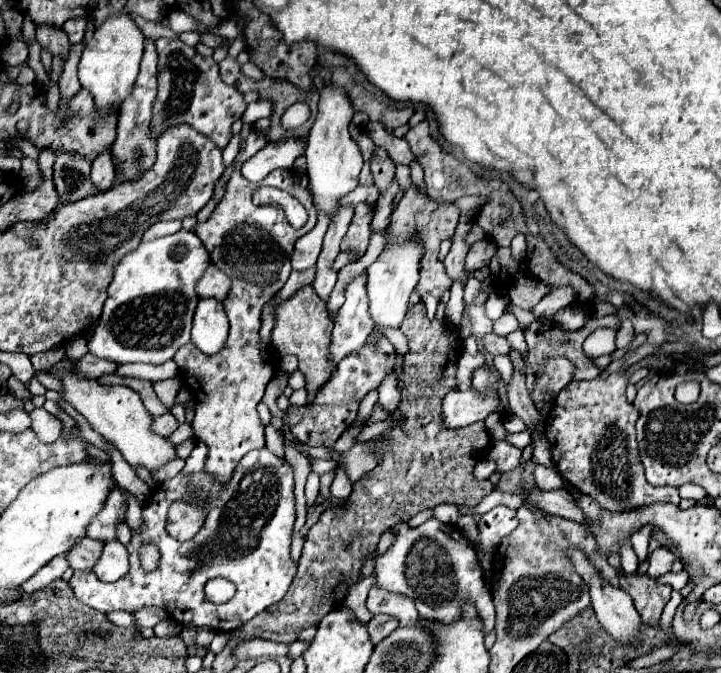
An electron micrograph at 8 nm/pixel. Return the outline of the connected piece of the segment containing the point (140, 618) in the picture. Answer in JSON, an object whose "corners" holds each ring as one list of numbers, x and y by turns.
{"corners":[[142,608,142,612,134,612,138,628,140,626,150,626,154,628,162,620,162,612,158,608]]}

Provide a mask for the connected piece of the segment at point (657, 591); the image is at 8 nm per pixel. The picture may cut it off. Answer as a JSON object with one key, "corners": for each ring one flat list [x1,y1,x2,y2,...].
{"corners":[[618,570,618,574,620,574,620,588,632,596,634,606,642,616,642,622,648,626,658,626,660,614,666,602,670,600,672,586,656,584,656,580,650,578,648,574,634,572,628,576,622,570]]}

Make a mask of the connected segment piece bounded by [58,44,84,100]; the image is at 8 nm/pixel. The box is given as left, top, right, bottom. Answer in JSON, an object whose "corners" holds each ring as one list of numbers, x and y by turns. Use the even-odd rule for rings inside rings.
{"corners":[[82,44,72,46,70,56,68,56,66,64,64,64,64,72,62,72,60,82,58,82,58,86,60,86,60,94,62,94,62,98,66,98,66,100,68,100,70,96,74,96,74,94,80,90,80,82,78,82,78,76,76,76,76,66,78,66,82,48,84,48]]}

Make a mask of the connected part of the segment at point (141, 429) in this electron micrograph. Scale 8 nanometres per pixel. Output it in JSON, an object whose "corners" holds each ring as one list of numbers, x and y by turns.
{"corners":[[74,372,62,378,62,386,64,398,88,420,94,432,110,440,124,454,124,460,132,468,146,468,148,472,156,472,164,468,170,460,176,460,176,446,168,438,152,432,154,416,144,408,140,396,132,388,104,386,96,380,84,380]]}

